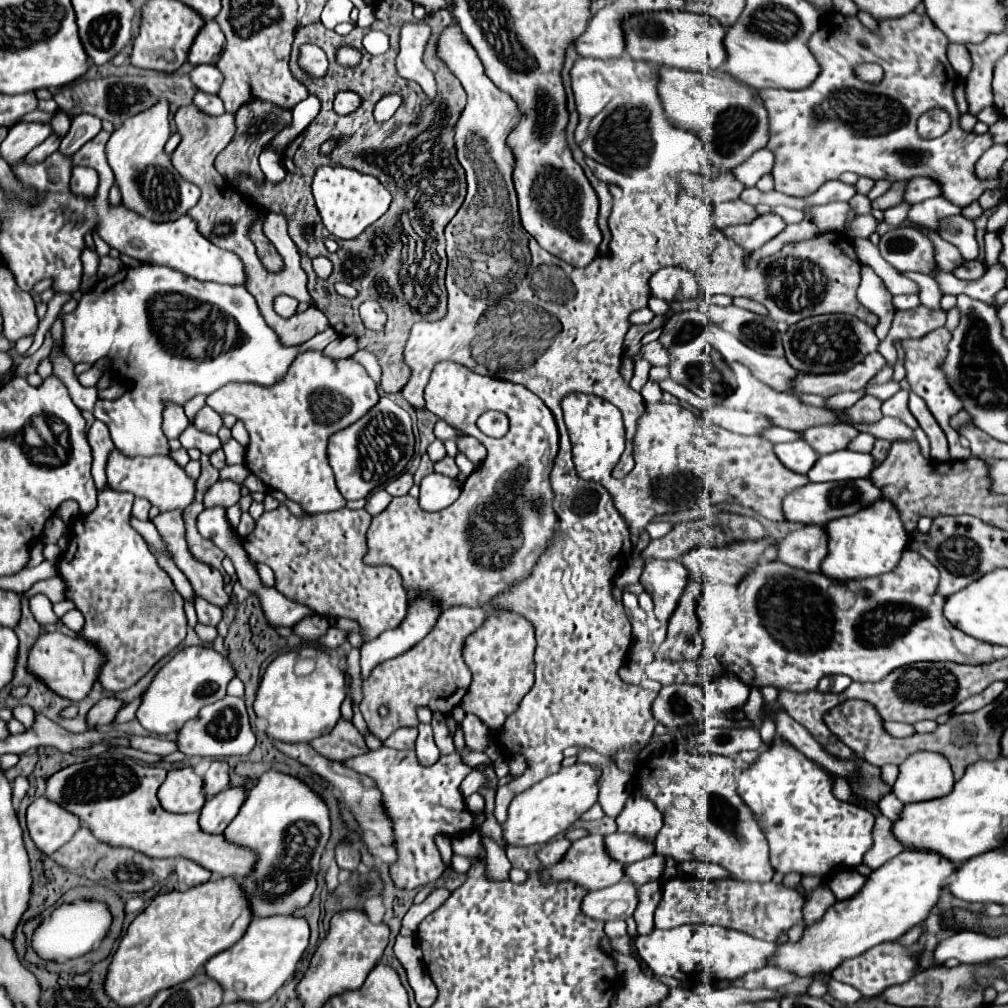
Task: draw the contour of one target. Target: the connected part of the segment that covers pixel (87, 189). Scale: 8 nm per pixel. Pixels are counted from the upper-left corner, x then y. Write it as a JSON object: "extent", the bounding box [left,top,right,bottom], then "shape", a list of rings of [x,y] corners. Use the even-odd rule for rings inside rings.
{"extent":[71,166,99,196],"shape":[[[75,166],[73,168],[73,174],[71,174],[71,190],[79,196],[93,196],[95,190],[97,190],[97,184],[99,184],[99,174],[89,168]]]}

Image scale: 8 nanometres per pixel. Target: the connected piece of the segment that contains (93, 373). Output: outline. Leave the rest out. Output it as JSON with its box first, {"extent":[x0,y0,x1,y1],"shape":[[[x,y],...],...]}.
{"extent":[79,368,103,386],"shape":[[[91,368],[91,370],[83,372],[83,374],[79,374],[79,382],[81,382],[83,386],[95,386],[97,380],[101,378],[101,374],[103,374],[103,370],[99,370],[99,368]]]}

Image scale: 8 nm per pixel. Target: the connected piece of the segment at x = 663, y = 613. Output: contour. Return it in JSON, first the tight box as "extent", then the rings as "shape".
{"extent":[641,560,687,622],"shape":[[[651,560],[645,562],[641,584],[651,594],[655,604],[655,616],[659,622],[667,622],[673,614],[677,600],[687,584],[687,568],[679,560]]]}

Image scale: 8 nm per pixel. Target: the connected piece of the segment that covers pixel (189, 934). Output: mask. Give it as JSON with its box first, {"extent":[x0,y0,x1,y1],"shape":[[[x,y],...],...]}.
{"extent":[103,878,249,1006],"shape":[[[233,878],[209,880],[185,892],[159,894],[123,934],[103,990],[117,1006],[141,1004],[161,990],[189,980],[211,956],[231,948],[245,934],[249,920],[249,904]]]}

